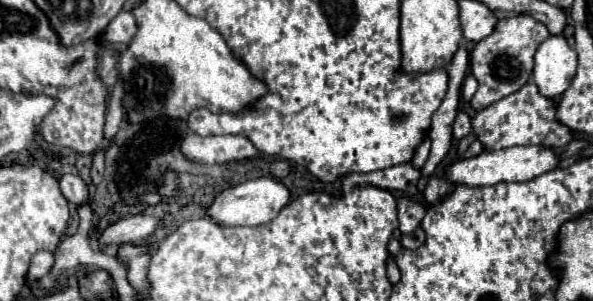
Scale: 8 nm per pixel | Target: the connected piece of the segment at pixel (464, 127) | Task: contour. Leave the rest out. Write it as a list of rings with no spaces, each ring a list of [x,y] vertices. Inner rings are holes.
[[[458,113],[456,121],[454,121],[454,139],[462,139],[468,133],[472,133],[472,125],[470,125],[470,117],[466,113]]]

